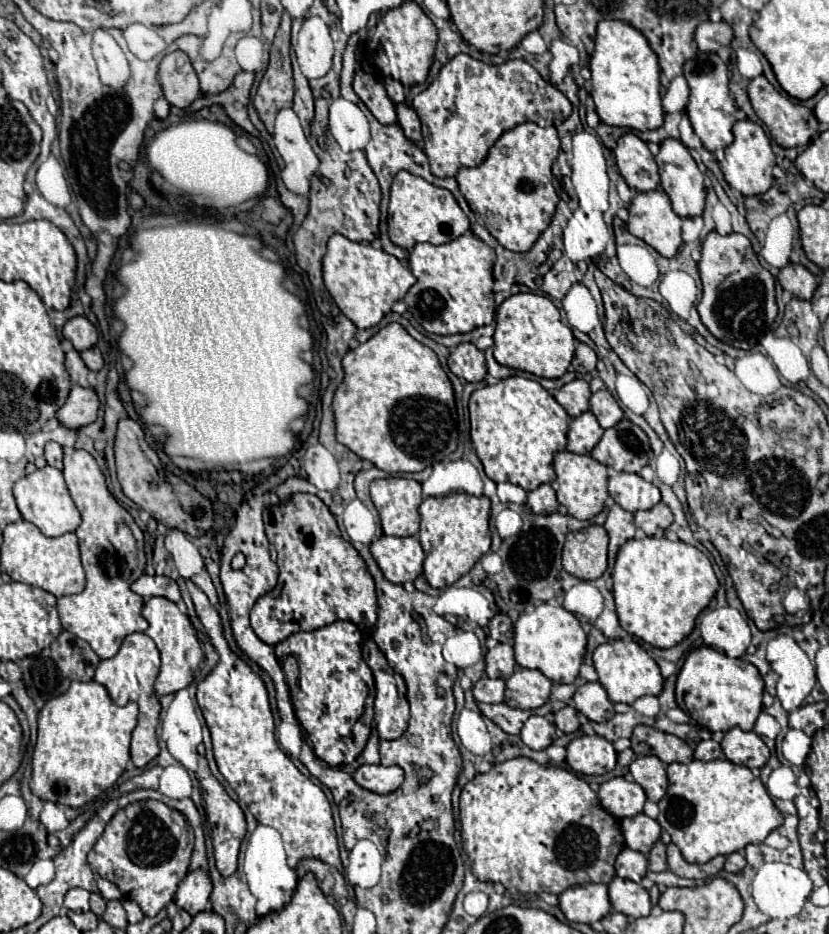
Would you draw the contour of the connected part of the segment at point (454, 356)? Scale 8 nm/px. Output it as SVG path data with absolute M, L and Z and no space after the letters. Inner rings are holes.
M460 343L448 357L448 369L464 381L482 381L486 375L484 353L472 343Z

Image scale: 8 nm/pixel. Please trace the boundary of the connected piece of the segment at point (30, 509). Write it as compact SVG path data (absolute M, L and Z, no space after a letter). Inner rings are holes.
M46 465L44 469L36 469L32 475L26 475L20 481L16 481L14 497L22 519L34 523L46 537L60 537L64 533L76 531L76 527L80 525L80 513L66 489L62 471L50 465Z

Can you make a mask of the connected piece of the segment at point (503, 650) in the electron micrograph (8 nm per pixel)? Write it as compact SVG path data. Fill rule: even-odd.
M498 643L494 649L486 651L486 675L492 679L508 679L514 673L514 649L510 643Z

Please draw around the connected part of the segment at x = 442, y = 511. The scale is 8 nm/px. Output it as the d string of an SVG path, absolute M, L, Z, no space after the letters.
M450 493L444 497L428 497L420 505L418 541L426 553L424 577L434 589L444 589L466 575L474 563L490 551L490 499L468 493Z

